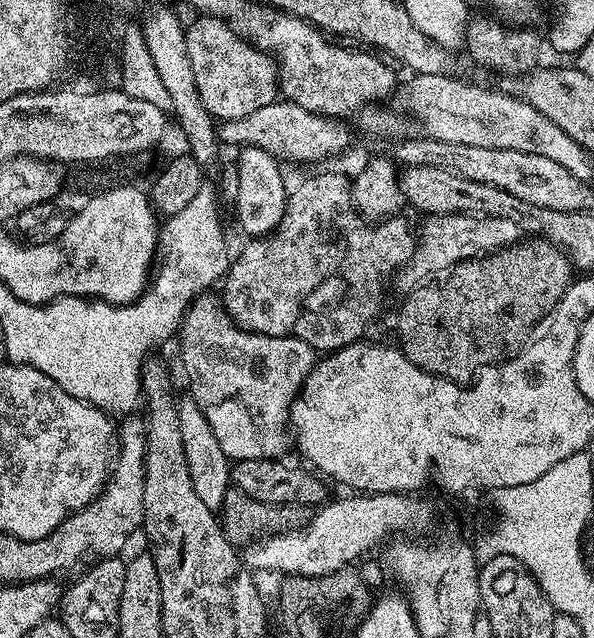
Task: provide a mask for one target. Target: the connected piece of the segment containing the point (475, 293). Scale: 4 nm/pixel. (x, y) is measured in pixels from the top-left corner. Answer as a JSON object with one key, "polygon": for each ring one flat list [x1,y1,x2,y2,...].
{"polygon":[[542,238,528,240,528,244,511,244,498,252,454,264,445,274,420,284,402,297,403,305,395,320,395,328,399,331,397,347,413,366,454,384,466,385,480,368,502,364,527,345,532,330,549,310,553,310,573,279,572,262,558,246]]}

